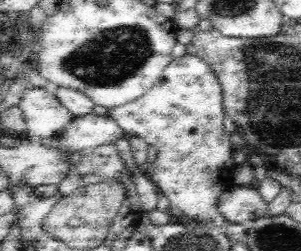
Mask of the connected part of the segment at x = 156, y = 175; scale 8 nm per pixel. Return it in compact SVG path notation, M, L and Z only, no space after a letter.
M185 54L173 57L167 67L160 73L159 79L151 89L139 99L125 105L108 110L108 116L113 118L119 128L127 135L139 137L147 146L155 146L159 150L157 160L147 167L145 173L169 200L170 206L179 209L181 215L190 222L226 228L229 224L218 210L218 201L223 193L233 189L234 150L230 137L224 131L224 105L222 87L217 74L197 54Z

